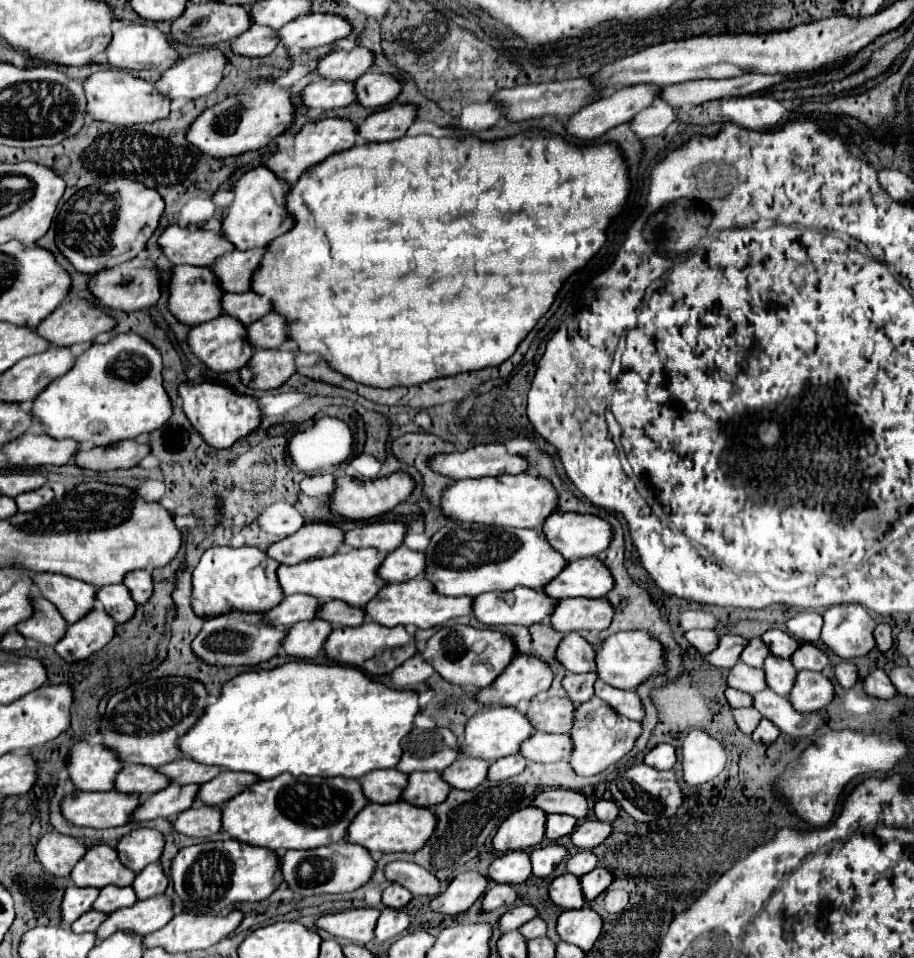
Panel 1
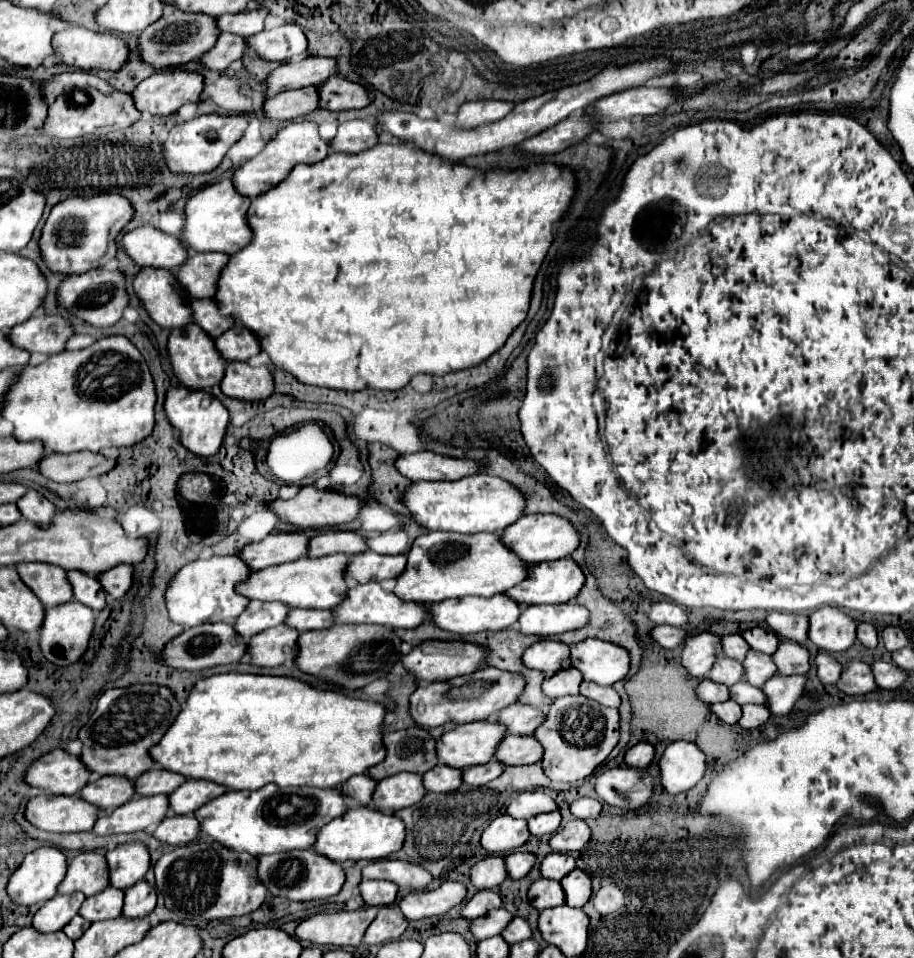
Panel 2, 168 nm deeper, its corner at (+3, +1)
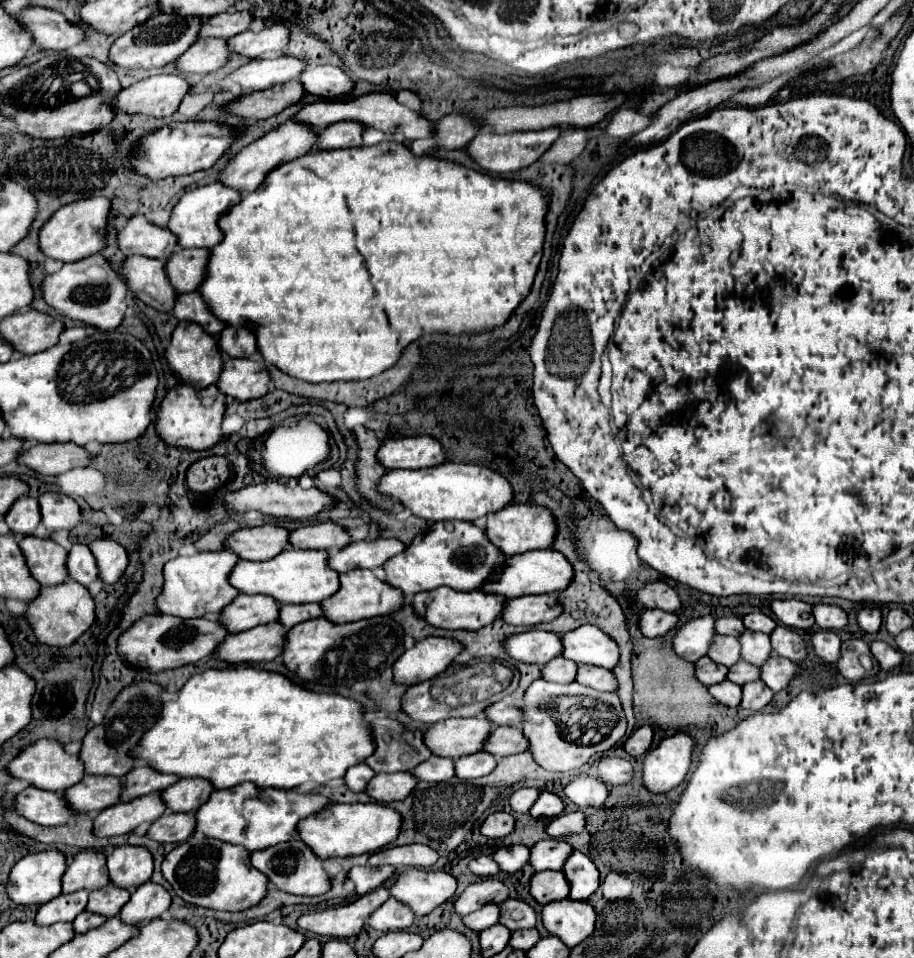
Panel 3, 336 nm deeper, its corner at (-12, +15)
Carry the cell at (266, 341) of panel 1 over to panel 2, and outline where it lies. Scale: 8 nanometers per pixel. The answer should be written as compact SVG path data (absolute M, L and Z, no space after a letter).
M239 324L221 334L215 340L215 346L227 362L245 362L261 352L257 336L253 336L253 332L249 332L245 326Z

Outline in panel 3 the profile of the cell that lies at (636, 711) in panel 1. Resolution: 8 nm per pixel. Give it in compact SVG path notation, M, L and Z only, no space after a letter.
M580 666L576 680L584 686L602 690L602 692L616 692L618 690L618 680L612 670L600 668L600 666Z

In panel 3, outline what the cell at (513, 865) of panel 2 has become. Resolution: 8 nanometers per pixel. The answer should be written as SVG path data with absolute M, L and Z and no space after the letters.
M518 844L518 846L504 846L504 848L498 848L494 852L494 860L500 864L500 872L514 874L522 866L528 864L528 860L530 860L530 848L522 846L522 844Z

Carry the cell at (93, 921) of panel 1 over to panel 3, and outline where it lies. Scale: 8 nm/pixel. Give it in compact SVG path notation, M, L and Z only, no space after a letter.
M84 910L80 916L76 916L76 920L74 920L72 924L74 924L74 930L76 930L78 934L84 934L84 932L88 932L88 930L92 930L92 928L98 928L98 926L104 924L104 922L106 922L104 916L92 914L92 912Z

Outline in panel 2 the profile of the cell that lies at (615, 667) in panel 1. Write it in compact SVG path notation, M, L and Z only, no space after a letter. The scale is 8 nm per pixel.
M595 638L573 644L569 660L571 666L577 668L585 680L597 682L601 686L611 686L613 682L623 680L629 672L627 650Z

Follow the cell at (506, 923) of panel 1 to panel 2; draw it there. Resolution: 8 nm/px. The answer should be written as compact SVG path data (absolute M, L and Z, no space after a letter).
M505 908L491 910L489 914L485 914L485 916L481 916L481 918L475 918L475 920L469 924L469 930L471 930L471 934L475 936L475 940L491 938L491 936L501 934L501 930L509 924L511 918L513 918L513 916L511 916Z

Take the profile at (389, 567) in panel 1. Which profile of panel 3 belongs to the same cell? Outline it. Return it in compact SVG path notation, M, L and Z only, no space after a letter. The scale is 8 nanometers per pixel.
M378 538L368 542L352 542L346 548L334 552L330 556L330 566L336 572L350 572L356 568L376 570L392 556L406 550L406 544L396 538Z

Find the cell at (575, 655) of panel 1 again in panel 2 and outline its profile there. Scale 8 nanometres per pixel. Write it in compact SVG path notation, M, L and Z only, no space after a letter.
M545 638L529 646L525 650L525 656L521 656L521 662L531 670L541 670L543 674L551 676L569 666L569 646L563 642Z

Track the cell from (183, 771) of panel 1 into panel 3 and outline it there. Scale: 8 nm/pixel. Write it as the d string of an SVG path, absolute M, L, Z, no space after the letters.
M136 764L126 780L124 780L124 788L122 788L122 802L138 798L138 796L146 796L152 792L162 792L168 786L172 786L176 780L180 780L180 776L172 776L172 774L162 774L156 772L152 768L148 768L146 764Z

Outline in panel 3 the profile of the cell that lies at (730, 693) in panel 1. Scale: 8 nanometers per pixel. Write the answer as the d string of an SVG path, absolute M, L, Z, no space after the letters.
M704 656L694 666L696 666L696 678L706 686L720 684L728 678L728 668L722 666L722 664L716 664L712 658Z

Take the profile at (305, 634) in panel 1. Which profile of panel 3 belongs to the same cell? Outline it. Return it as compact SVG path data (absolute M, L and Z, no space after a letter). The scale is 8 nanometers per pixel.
M282 622L262 624L238 634L228 634L218 648L218 658L238 662L268 662L284 652L288 628Z

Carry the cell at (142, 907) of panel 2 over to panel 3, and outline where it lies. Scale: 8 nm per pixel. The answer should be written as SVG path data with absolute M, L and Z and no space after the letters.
M146 882L136 888L120 910L120 920L126 924L140 924L144 920L154 920L170 906L170 894L164 886L156 882Z

